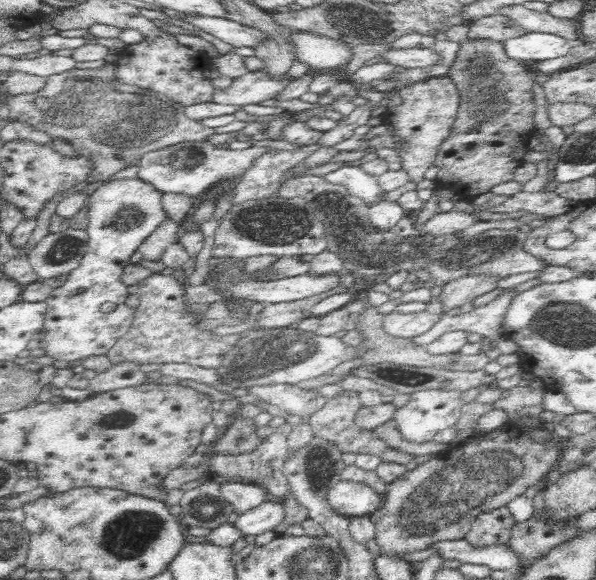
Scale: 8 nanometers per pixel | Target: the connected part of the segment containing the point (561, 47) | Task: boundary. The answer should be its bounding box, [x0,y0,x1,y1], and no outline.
[503,32,568,61]

